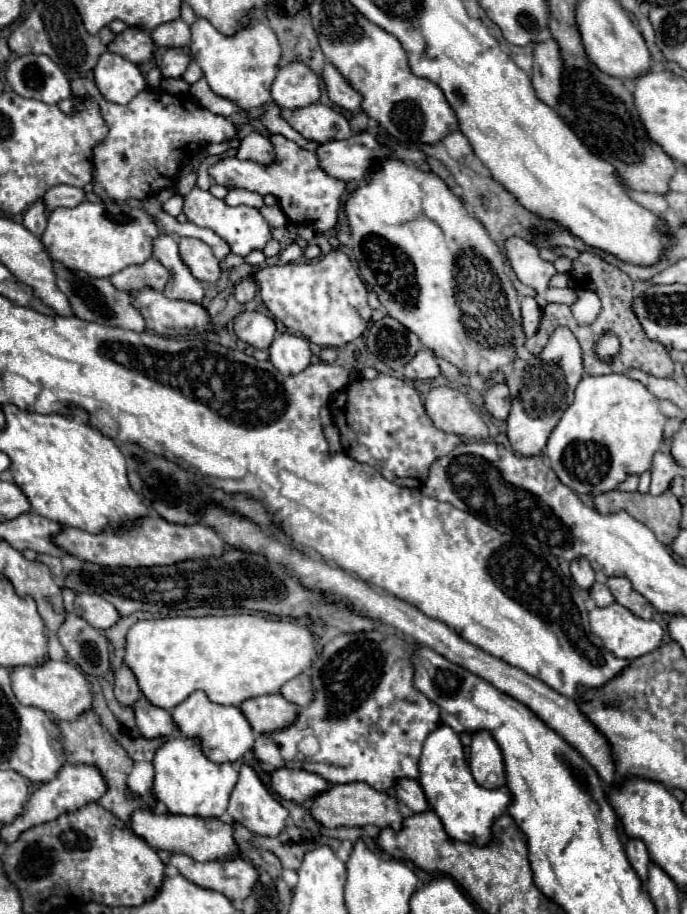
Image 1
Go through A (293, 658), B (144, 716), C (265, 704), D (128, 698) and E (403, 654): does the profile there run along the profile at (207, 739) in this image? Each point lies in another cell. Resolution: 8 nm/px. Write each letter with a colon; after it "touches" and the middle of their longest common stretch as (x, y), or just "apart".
A: touches (207, 698)
B: touches (173, 720)
C: touches (247, 720)
D: apart
E: touches (253, 741)

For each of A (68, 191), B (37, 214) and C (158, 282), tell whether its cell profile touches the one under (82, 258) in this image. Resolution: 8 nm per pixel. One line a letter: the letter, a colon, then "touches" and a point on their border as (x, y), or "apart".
A: touches (67, 206)
B: touches (46, 224)
C: touches (129, 266)

